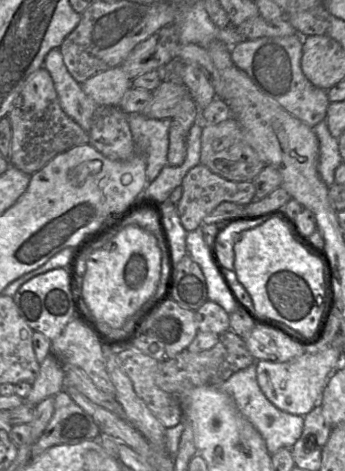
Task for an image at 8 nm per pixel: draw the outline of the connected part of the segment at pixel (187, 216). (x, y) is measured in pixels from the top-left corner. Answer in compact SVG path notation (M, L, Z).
M202 164L191 168L184 176L180 186L182 197L176 207L181 224L187 232L198 229L202 225L203 219L222 202L247 205L255 199L255 187L252 181L229 181Z

